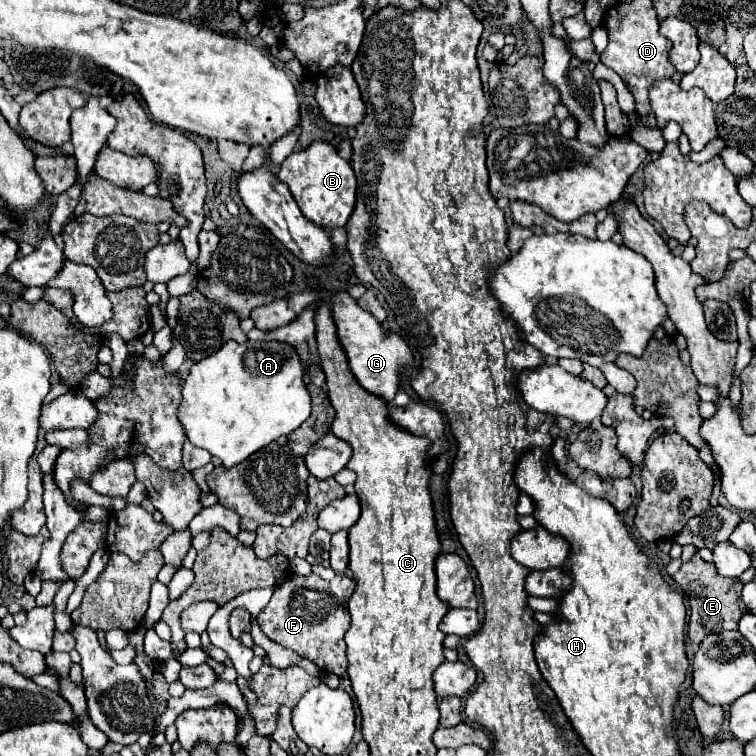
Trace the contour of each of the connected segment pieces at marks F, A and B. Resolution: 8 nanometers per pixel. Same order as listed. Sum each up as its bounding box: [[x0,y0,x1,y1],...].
[[257,575,353,677],[177,341,311,467],[277,141,357,227]]

